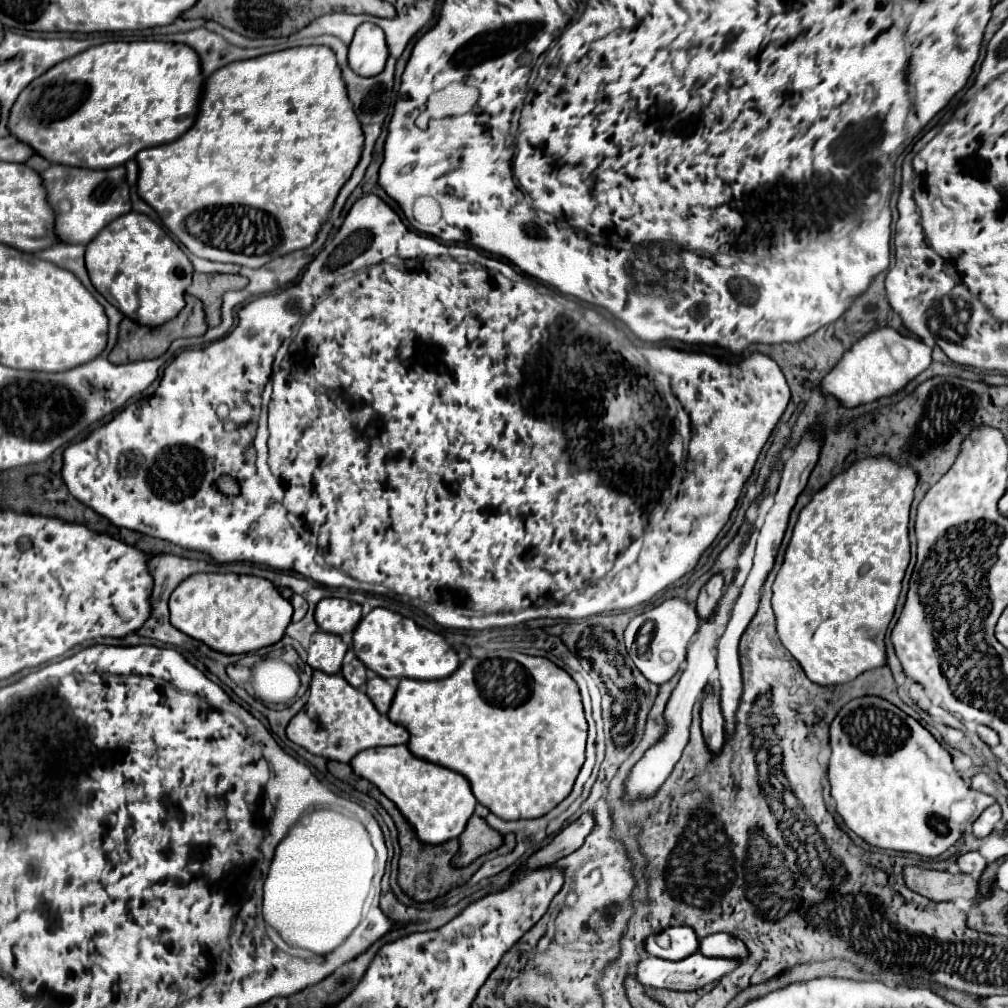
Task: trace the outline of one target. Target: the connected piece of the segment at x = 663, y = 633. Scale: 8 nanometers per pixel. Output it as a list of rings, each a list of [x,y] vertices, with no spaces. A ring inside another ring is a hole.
[[[673,597],[663,601],[651,611],[645,611],[631,619],[631,623],[625,629],[625,647],[633,659],[633,663],[639,667],[639,671],[651,681],[651,683],[665,683],[669,681],[677,671],[681,661],[685,661],[687,643],[697,631],[699,615],[695,607],[681,597]]]

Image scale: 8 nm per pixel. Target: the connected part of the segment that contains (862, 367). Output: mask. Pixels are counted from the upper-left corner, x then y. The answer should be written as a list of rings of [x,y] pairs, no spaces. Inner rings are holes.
[[[879,327],[857,339],[843,359],[829,371],[823,383],[825,393],[833,393],[845,407],[871,403],[903,389],[913,377],[931,365],[931,347],[915,337],[905,337],[893,327]]]

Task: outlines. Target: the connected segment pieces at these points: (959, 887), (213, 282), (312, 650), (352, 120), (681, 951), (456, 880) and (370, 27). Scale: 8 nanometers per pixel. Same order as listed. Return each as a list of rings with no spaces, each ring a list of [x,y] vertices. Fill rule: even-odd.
[[[903,867],[905,885],[931,899],[931,901],[953,901],[955,897],[975,899],[977,897],[977,879],[971,875],[951,875],[947,871],[933,871],[923,867]]]
[[[195,273],[193,285],[187,289],[187,293],[195,295],[205,305],[205,321],[209,327],[217,327],[221,321],[221,299],[223,293],[229,289],[243,289],[247,285],[247,277],[243,275],[223,275],[223,273]]]
[[[317,631],[311,637],[307,663],[313,669],[319,669],[323,673],[339,673],[345,651],[347,651],[347,645],[341,641],[339,635]]]
[[[293,47],[293,49],[229,63],[219,71],[215,71],[213,75],[209,75],[203,83],[199,115],[193,127],[169,145],[143,149],[137,153],[135,161],[139,165],[139,179],[137,179],[139,197],[159,213],[163,225],[193,255],[207,261],[237,263],[237,265],[257,269],[275,257],[287,255],[297,249],[305,249],[315,241],[317,231],[321,223],[327,219],[339,189],[345,185],[345,181],[353,173],[353,167],[357,165],[357,159],[361,157],[361,147],[363,147],[363,131],[361,125],[357,123],[357,117],[353,115],[353,107],[349,107],[349,97],[345,91],[345,83],[341,83],[341,71],[337,67],[333,51],[329,51],[329,47]]]
[[[669,927],[657,935],[649,935],[645,949],[653,957],[681,961],[699,951],[699,939],[691,927]]]
[[[371,787],[371,789],[369,789],[369,795],[371,795],[373,799],[377,799],[377,801],[383,805],[383,809],[393,817],[393,821],[395,821],[395,825],[397,825],[397,831],[399,831],[399,845],[401,845],[399,887],[401,887],[403,893],[409,895],[411,899],[415,899],[415,901],[433,901],[435,897],[441,897],[441,895],[445,895],[447,891],[451,891],[453,887],[463,885],[465,881],[469,881],[469,877],[473,875],[473,871],[477,871],[477,869],[483,865],[485,857],[481,857],[481,859],[477,859],[477,861],[473,861],[471,865],[461,867],[461,869],[453,867],[453,865],[451,865],[451,857],[453,857],[453,855],[457,853],[457,849],[459,849],[459,841],[457,841],[457,839],[447,841],[447,843],[441,843],[441,845],[427,845],[427,843],[421,845],[421,841],[419,841],[417,835],[415,835],[415,829],[413,829],[413,827],[407,823],[407,819],[399,813],[399,809],[395,807],[395,803],[391,803],[377,787]]]
[[[361,23],[349,43],[349,67],[361,77],[373,77],[385,67],[387,55],[383,31],[373,23]]]

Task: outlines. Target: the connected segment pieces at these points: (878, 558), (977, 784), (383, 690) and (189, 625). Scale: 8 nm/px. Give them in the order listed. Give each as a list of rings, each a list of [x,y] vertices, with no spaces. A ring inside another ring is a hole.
[[[887,455],[865,457],[833,477],[801,509],[785,561],[773,583],[771,605],[781,645],[799,661],[813,683],[847,683],[867,669],[885,665],[883,637],[909,565],[907,523],[915,485],[917,471],[913,467],[899,465]]]
[[[983,771],[977,773],[977,775],[973,775],[973,779],[971,779],[971,789],[975,789],[975,791],[983,791],[983,793],[989,793],[989,795],[995,793],[995,787],[993,787],[991,779],[989,779]]]
[[[379,675],[371,677],[365,685],[365,693],[367,697],[373,701],[375,709],[381,713],[381,715],[387,715],[389,707],[391,707],[391,701],[393,701],[393,695],[395,695],[395,689],[385,681],[381,679]]]
[[[195,573],[189,579],[181,581],[169,599],[171,609],[171,623],[185,635],[203,641],[215,651],[221,653],[249,653],[261,647],[277,643],[283,635],[287,625],[291,623],[293,607],[287,599],[279,595],[271,581],[255,575],[235,575],[235,573]]]

